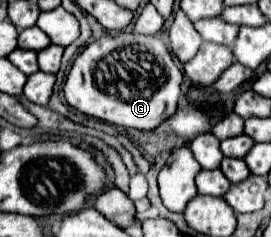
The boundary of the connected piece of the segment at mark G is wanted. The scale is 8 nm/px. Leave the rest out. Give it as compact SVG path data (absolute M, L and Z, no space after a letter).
M121 31L93 41L75 59L63 93L73 109L89 117L125 129L151 131L175 113L181 79L181 71L157 35L145 37Z

